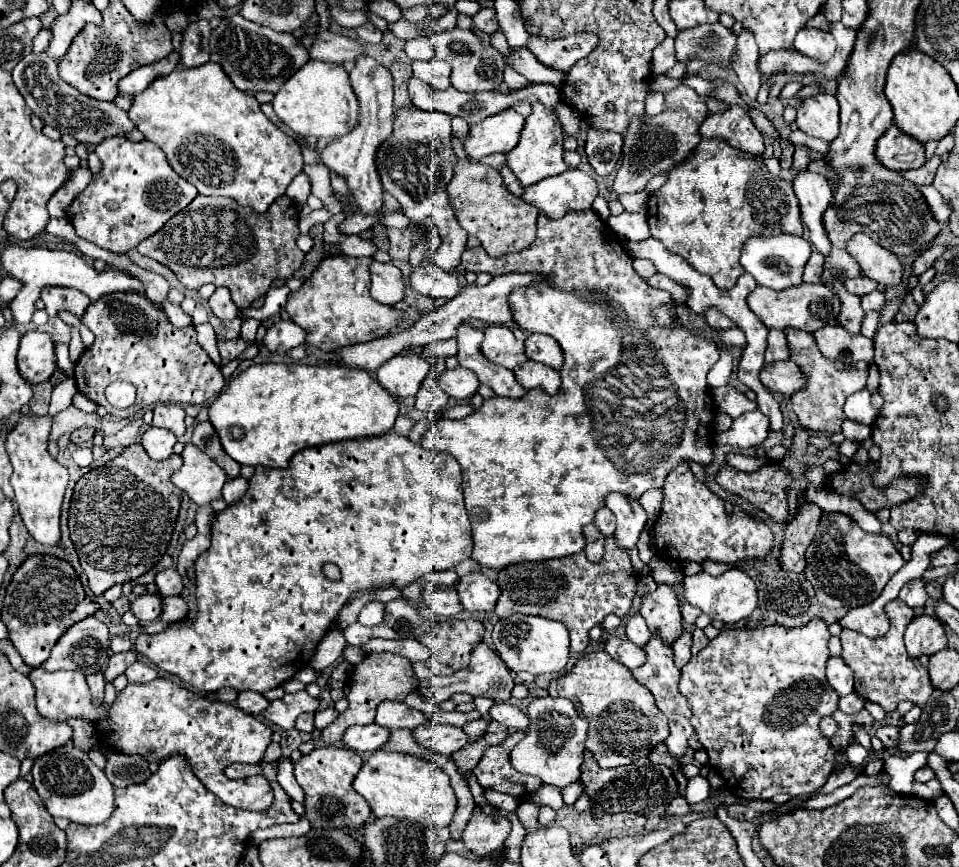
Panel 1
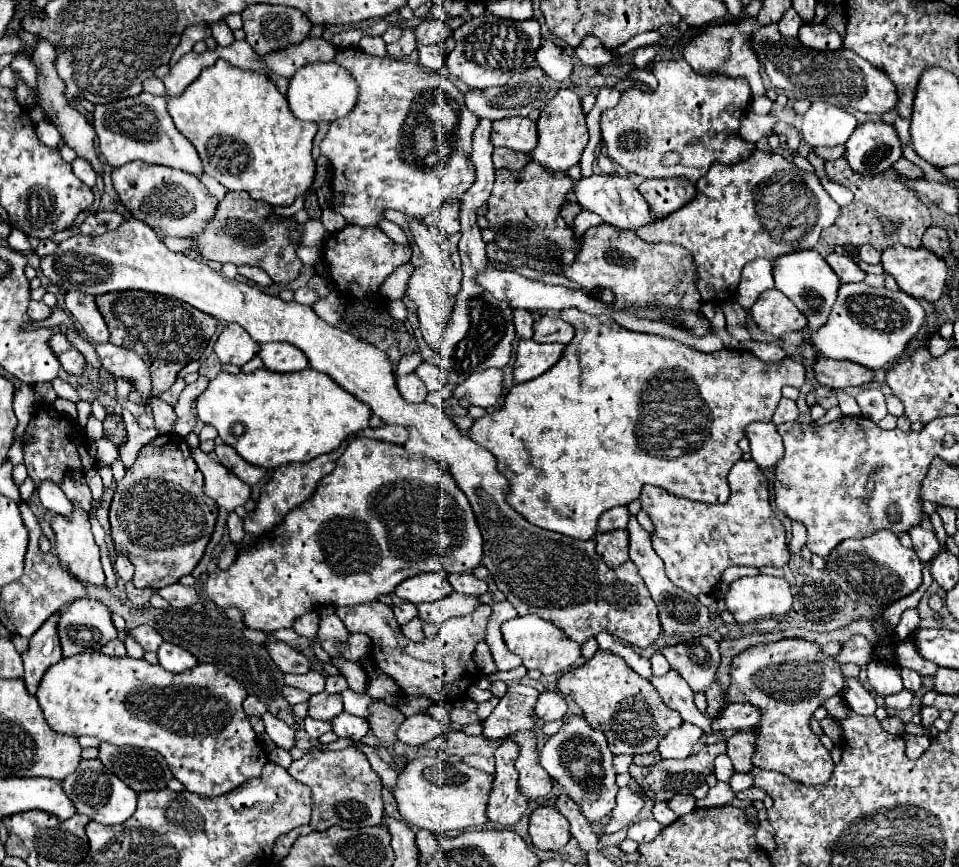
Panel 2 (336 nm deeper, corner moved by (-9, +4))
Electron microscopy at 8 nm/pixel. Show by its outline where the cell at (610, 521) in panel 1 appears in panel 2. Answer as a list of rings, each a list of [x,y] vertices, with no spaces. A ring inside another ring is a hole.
[[[618,506],[618,508],[606,510],[598,520],[598,532],[610,532],[610,530],[626,528],[628,518],[630,518],[630,512],[628,512],[626,506]]]

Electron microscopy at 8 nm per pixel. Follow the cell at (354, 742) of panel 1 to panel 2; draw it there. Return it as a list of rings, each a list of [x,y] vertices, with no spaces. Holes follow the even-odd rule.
[[[342,712],[332,720],[332,730],[340,738],[350,738],[350,740],[362,740],[368,734],[368,722],[360,716],[352,716],[348,712]]]

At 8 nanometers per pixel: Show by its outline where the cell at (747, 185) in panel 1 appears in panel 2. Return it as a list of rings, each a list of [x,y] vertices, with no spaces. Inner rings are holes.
[[[752,150],[746,160],[730,166],[714,162],[708,174],[696,184],[696,190],[696,198],[690,204],[640,228],[636,234],[646,242],[670,240],[674,244],[684,246],[692,254],[696,266],[698,292],[704,302],[712,304],[724,304],[734,300],[740,282],[740,272],[746,262],[758,256],[774,260],[794,250],[814,248],[820,238],[820,232],[828,228],[840,212],[840,206],[824,190],[816,172],[804,172],[792,162],[788,162],[782,154],[772,154],[768,150]]]

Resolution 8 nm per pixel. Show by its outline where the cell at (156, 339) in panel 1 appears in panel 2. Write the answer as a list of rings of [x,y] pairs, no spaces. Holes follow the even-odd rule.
[[[142,290],[110,292],[96,296],[96,304],[110,328],[108,342],[134,350],[150,366],[152,396],[164,394],[176,382],[178,372],[188,362],[200,360],[208,346],[208,340],[216,332],[216,320],[212,316],[192,308],[190,304],[160,294]]]

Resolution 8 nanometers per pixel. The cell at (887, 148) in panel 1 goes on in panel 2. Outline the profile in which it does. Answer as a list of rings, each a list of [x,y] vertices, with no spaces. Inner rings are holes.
[[[864,122],[850,136],[844,156],[854,172],[882,172],[902,156],[902,142],[892,124]]]

